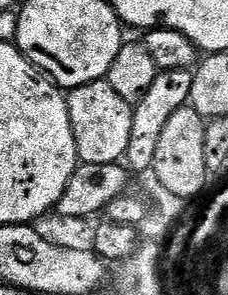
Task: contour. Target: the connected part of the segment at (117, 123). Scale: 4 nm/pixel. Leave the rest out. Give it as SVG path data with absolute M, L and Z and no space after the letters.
M106 80L84 83L66 93L68 119L72 119L72 135L76 139L79 162L117 165L128 151L128 139L132 139L132 115L134 106L129 105Z

